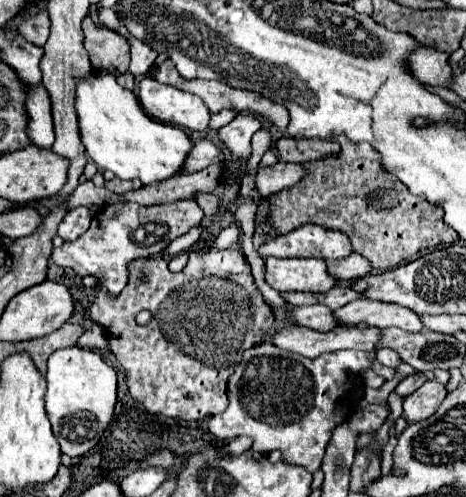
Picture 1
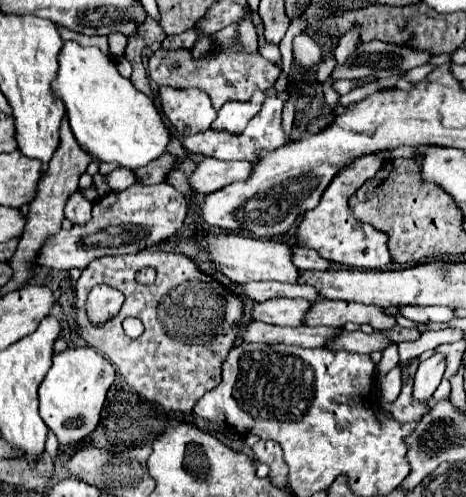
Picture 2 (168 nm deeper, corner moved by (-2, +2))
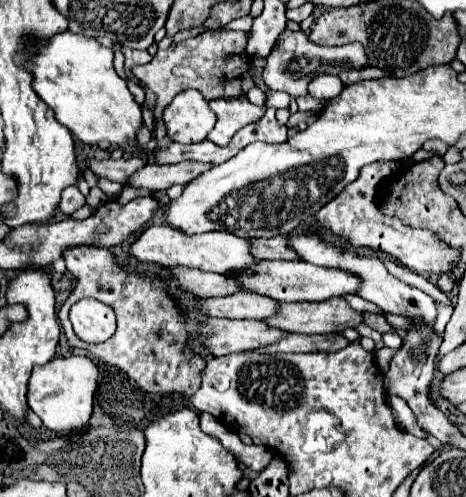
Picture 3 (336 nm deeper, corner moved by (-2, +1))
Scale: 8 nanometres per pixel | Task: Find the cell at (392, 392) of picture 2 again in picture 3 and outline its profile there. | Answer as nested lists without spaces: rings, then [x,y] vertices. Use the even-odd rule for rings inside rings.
[[[390,394],[388,396],[388,406],[390,406],[390,410],[392,410],[392,414],[394,414],[394,418],[396,418],[396,422],[398,422],[398,426],[402,430],[406,430],[406,432],[410,432],[410,434],[414,434],[418,438],[426,438],[426,432],[420,430],[420,426],[414,420],[412,410],[408,408],[408,404],[400,396]]]

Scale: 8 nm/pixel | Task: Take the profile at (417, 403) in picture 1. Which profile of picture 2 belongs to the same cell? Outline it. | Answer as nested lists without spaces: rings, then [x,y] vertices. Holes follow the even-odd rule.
[[[434,353],[430,359],[420,361],[414,377],[414,397],[420,401],[430,401],[432,393],[442,381],[444,369],[446,369],[446,357],[442,353]]]

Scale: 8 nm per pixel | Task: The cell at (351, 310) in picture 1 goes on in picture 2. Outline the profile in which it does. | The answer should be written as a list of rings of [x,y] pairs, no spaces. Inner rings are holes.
[[[314,301],[308,313],[304,315],[304,325],[316,327],[344,327],[346,323],[368,323],[372,329],[390,329],[396,325],[394,317],[386,315],[382,309],[374,305],[356,305],[356,303],[344,303],[344,301]]]

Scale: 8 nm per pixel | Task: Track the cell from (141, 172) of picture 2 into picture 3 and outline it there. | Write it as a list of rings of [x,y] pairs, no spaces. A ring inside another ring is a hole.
[[[134,156],[130,160],[88,160],[90,164],[90,170],[100,176],[100,178],[110,178],[112,182],[120,182],[122,186],[128,186],[128,178],[140,170],[144,164],[146,164],[146,158],[142,156]]]

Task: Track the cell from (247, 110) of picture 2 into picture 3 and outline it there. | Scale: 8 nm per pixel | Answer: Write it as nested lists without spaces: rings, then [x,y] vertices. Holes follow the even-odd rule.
[[[220,98],[212,100],[210,108],[216,112],[218,122],[208,134],[208,140],[224,146],[232,136],[250,122],[256,122],[264,114],[264,106],[254,106],[248,98]]]

